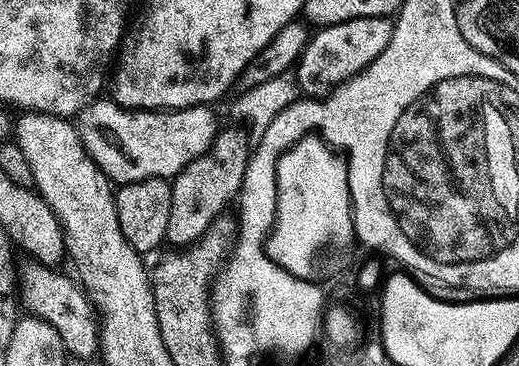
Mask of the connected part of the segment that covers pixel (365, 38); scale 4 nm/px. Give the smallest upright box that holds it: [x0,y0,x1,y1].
[293,18,393,100]

